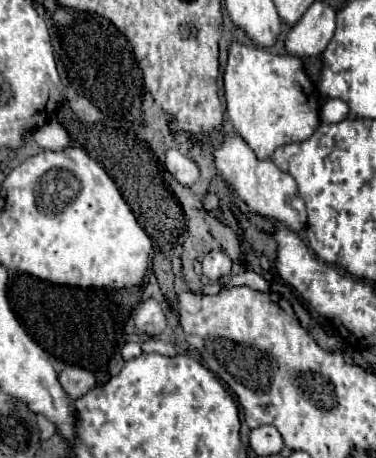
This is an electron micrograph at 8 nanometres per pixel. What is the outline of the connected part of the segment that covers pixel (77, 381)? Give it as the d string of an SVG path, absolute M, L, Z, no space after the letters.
M67 365L58 379L70 399L78 399L96 386L94 375L82 367L76 367L76 365Z

